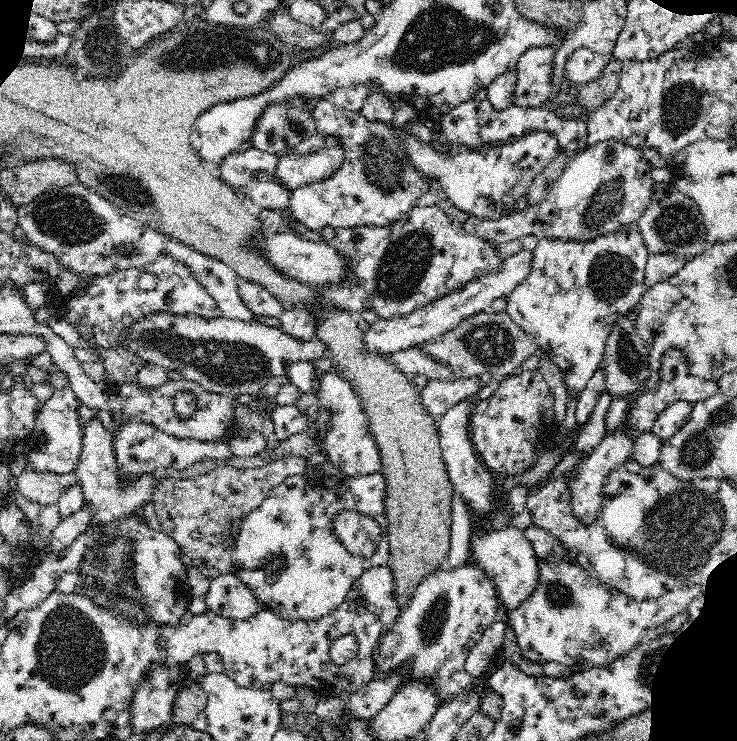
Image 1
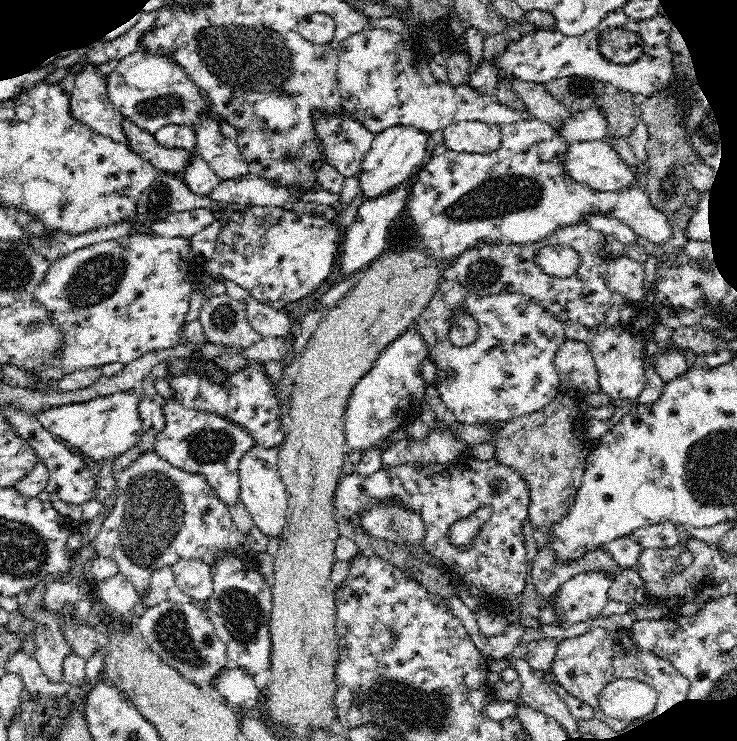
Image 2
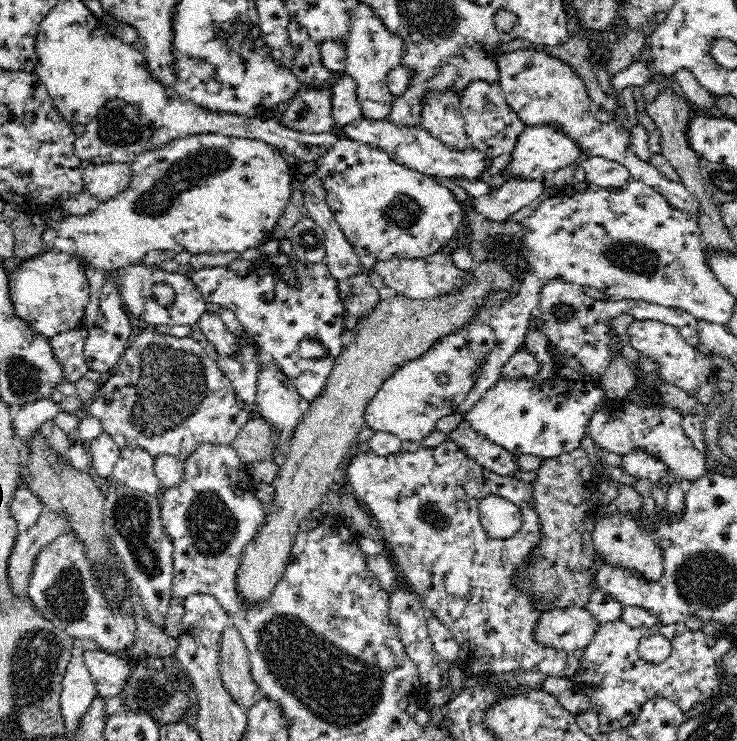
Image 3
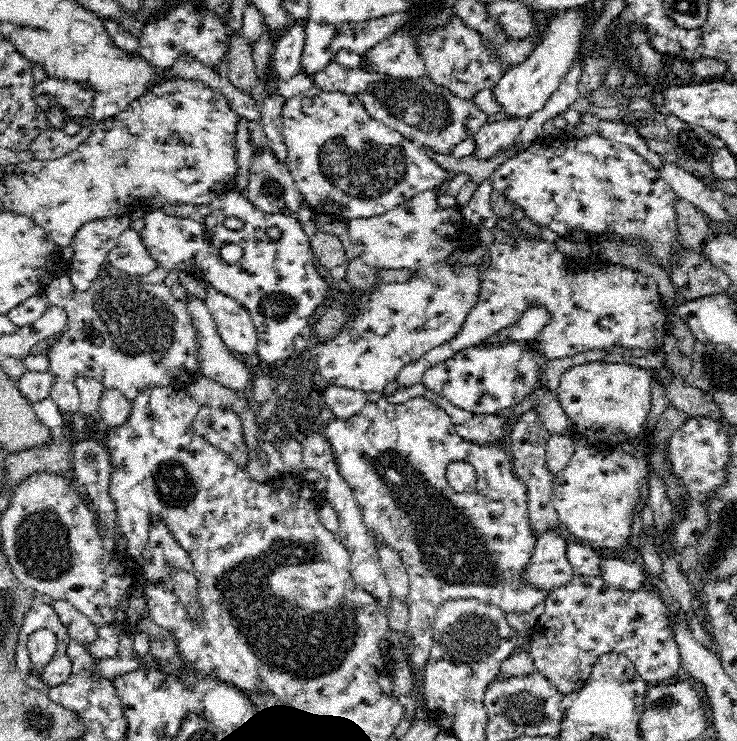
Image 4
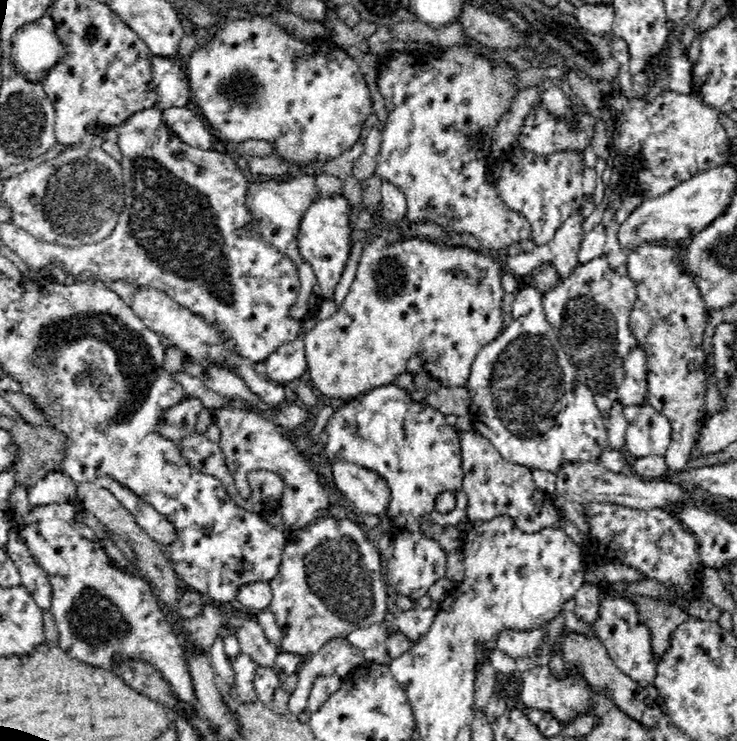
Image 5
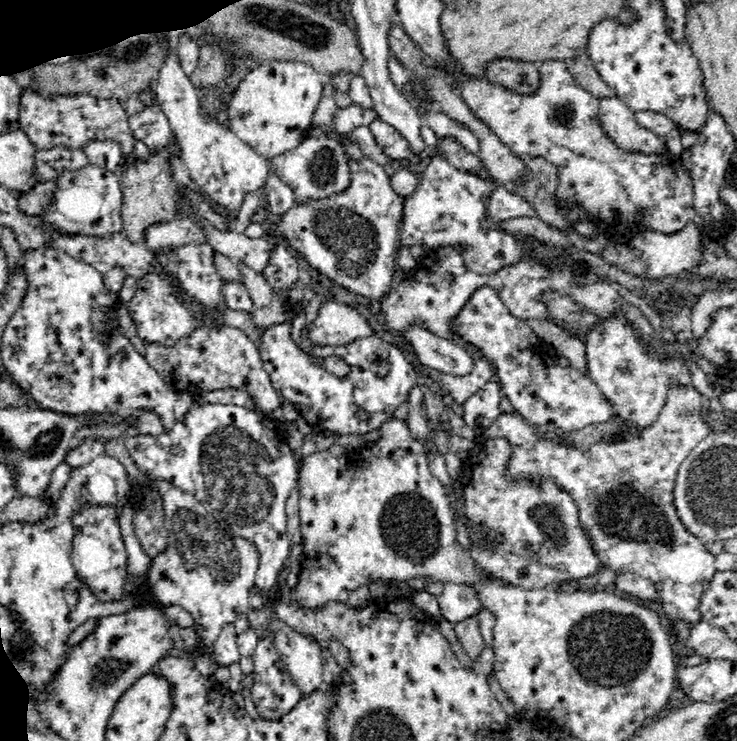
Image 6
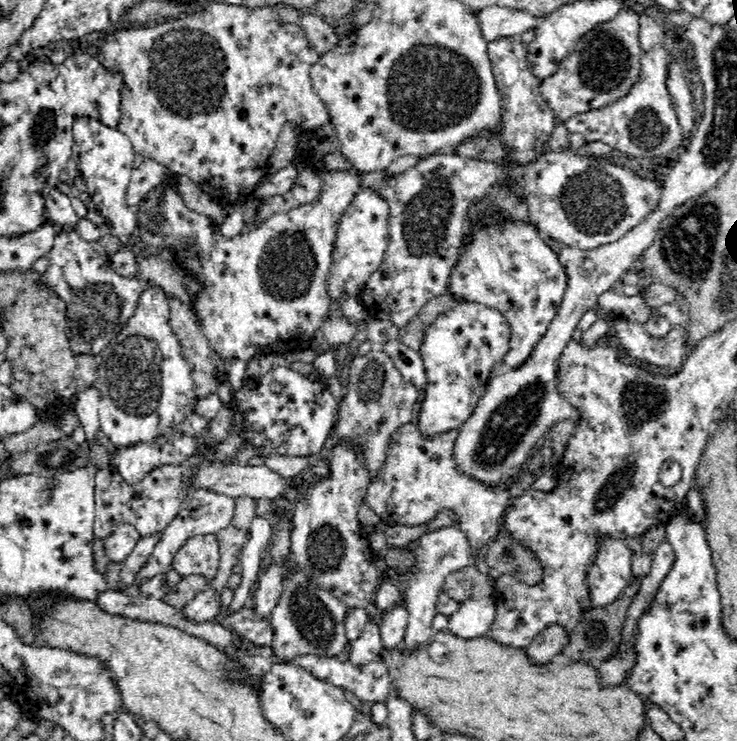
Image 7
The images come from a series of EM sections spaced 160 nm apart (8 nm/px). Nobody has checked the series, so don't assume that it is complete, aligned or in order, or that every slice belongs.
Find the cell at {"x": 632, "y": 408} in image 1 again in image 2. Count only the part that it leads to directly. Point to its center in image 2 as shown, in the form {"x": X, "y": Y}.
{"x": 143, "y": 143}

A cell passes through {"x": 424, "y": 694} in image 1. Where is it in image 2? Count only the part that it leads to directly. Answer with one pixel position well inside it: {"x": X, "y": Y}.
{"x": 596, "y": 164}

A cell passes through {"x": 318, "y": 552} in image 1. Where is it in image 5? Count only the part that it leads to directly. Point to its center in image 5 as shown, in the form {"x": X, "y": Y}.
{"x": 324, "y": 239}

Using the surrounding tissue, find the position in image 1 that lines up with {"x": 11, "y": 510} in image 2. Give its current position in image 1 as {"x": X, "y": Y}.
{"x": 482, "y": 61}

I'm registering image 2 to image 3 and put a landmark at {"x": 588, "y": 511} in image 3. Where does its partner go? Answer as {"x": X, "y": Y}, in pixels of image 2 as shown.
{"x": 581, "y": 450}

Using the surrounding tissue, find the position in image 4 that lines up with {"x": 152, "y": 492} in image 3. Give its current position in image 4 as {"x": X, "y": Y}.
{"x": 118, "y": 446}

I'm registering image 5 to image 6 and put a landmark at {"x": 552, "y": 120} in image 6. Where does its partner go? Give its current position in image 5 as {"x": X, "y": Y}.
{"x": 105, "y": 605}

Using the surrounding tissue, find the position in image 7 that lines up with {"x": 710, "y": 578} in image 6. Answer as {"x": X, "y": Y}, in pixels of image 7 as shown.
{"x": 551, "y": 116}

